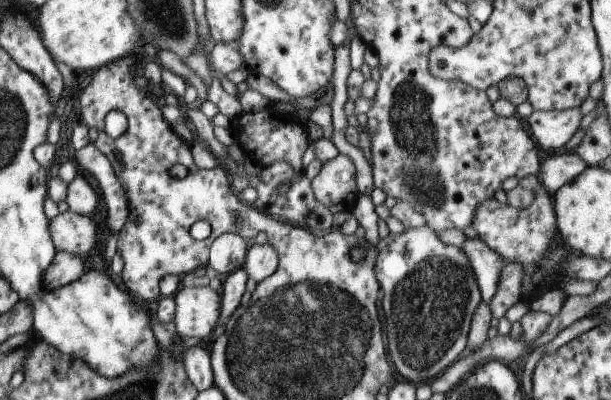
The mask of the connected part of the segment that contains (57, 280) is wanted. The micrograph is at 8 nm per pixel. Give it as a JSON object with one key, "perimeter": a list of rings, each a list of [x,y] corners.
{"perimeter":[[[57,251],[48,270],[44,272],[42,290],[54,290],[80,280],[84,274],[84,259],[83,256]]]}

